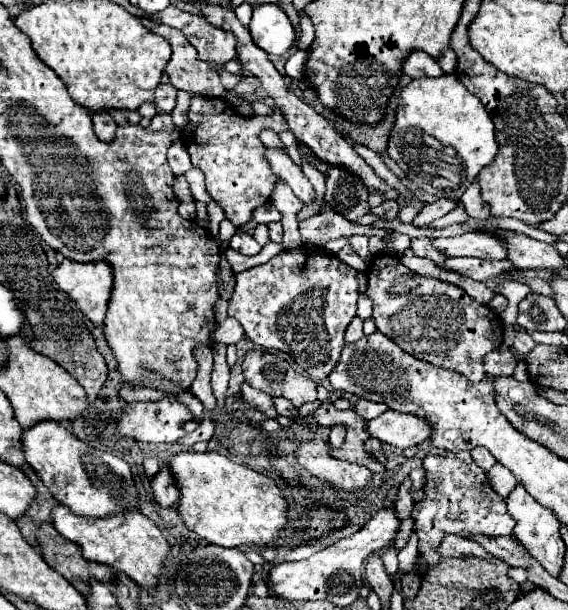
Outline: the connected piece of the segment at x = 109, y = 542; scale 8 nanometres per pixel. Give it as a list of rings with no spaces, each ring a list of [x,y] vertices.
[[[57,505],[51,511],[53,527],[69,541],[83,549],[83,557],[89,561],[105,563],[115,571],[123,571],[143,589],[155,589],[157,575],[161,571],[161,561],[169,553],[169,543],[165,541],[159,527],[139,511],[115,513],[115,517],[89,519],[71,513],[65,505]]]

